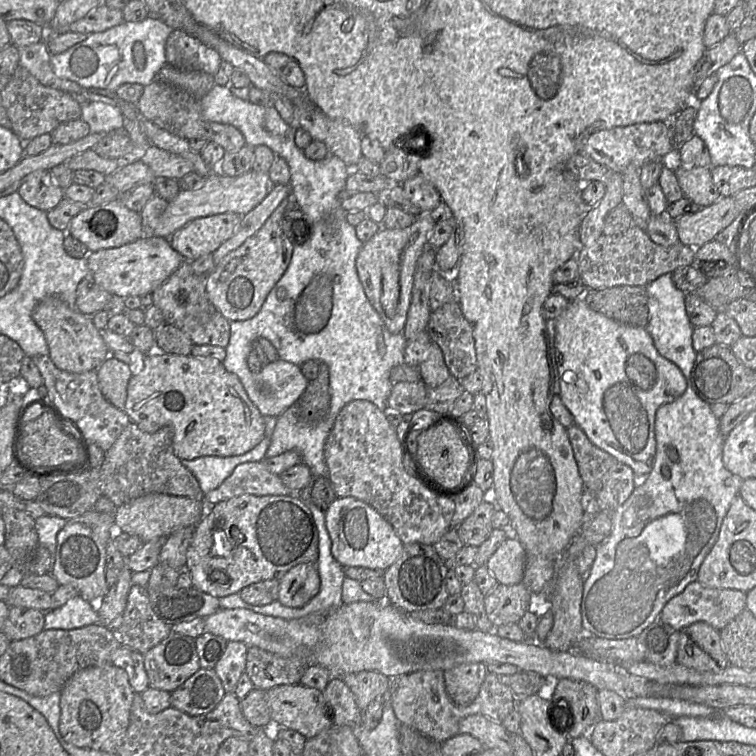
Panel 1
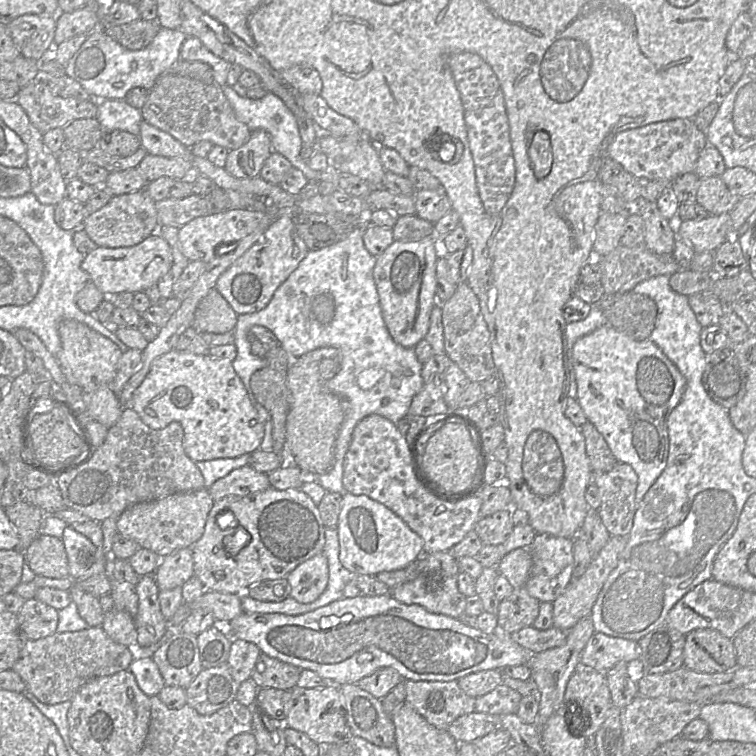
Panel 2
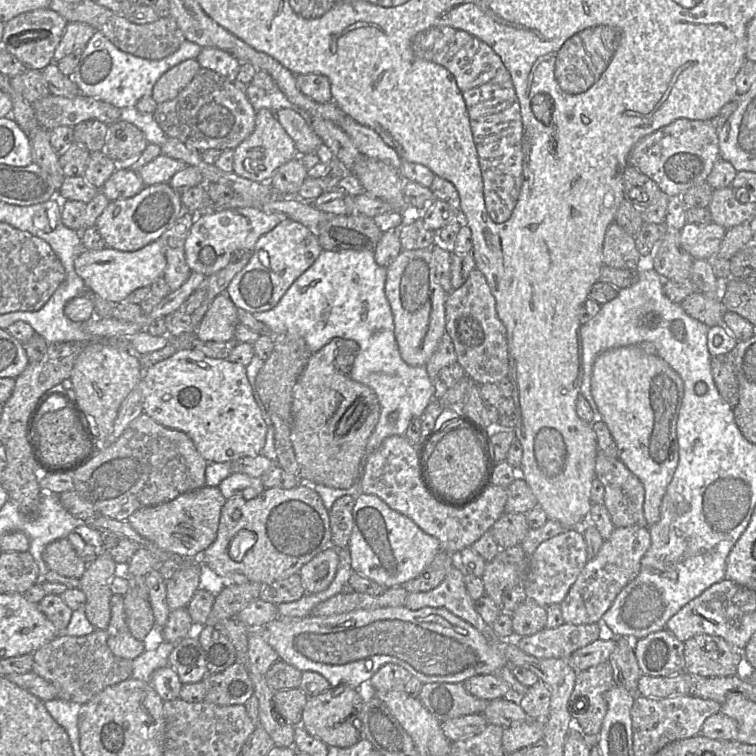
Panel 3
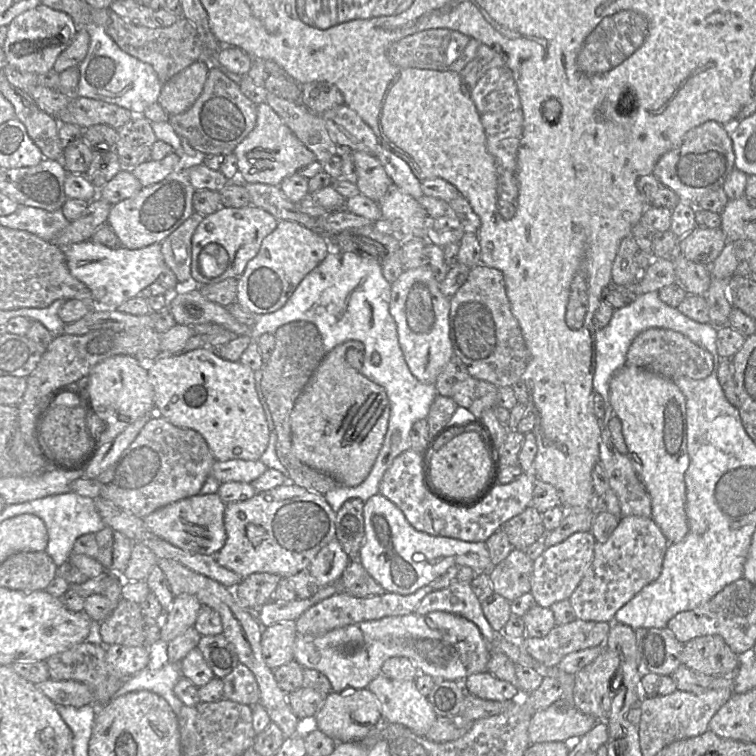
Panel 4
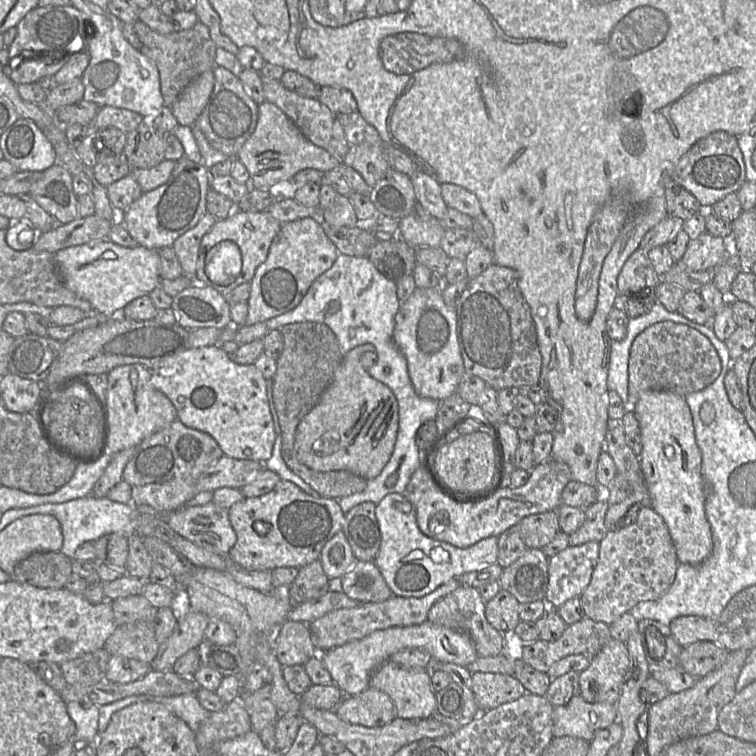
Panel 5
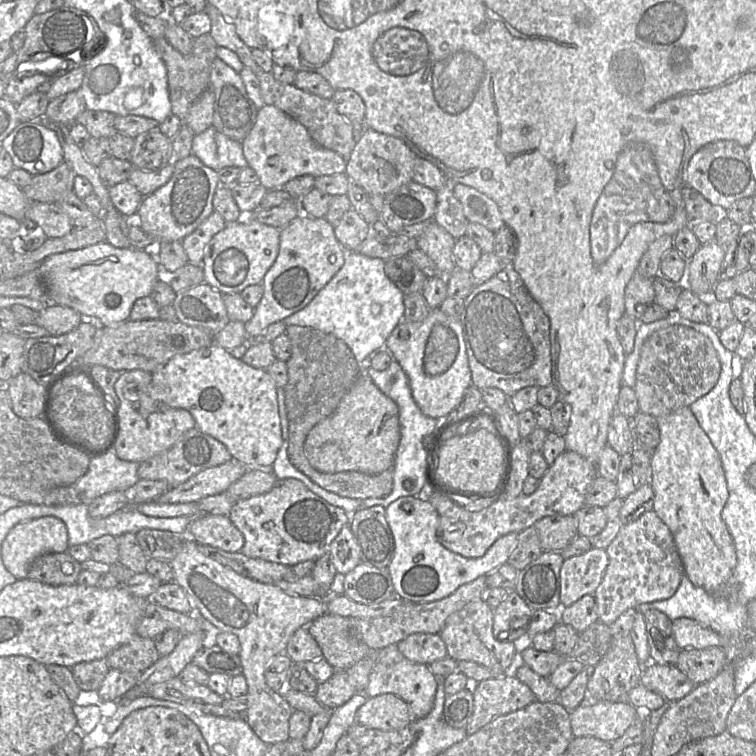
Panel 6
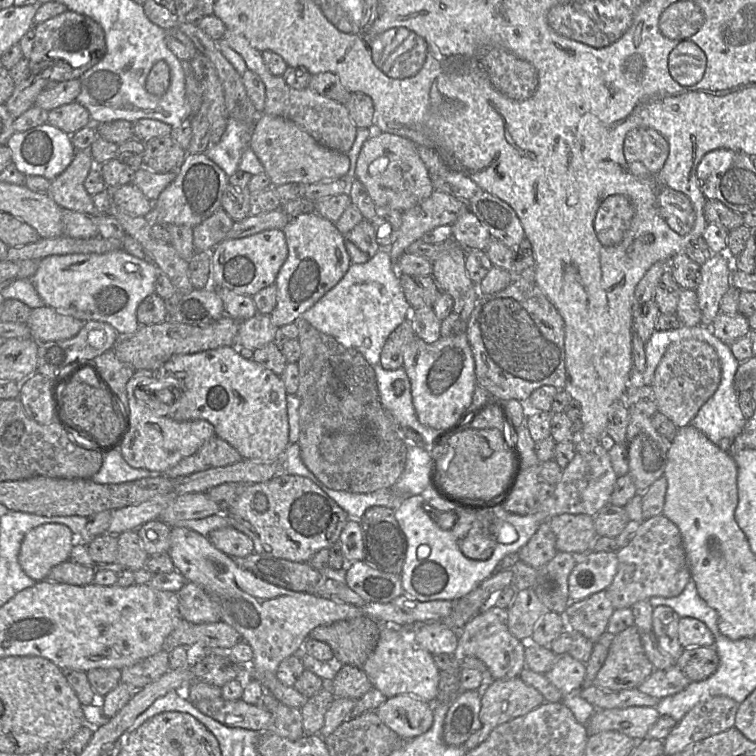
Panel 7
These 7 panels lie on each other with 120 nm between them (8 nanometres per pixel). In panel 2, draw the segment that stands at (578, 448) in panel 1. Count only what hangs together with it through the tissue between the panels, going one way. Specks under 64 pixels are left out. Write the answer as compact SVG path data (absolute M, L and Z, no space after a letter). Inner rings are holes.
M588 420L580 429L585 439L586 453L593 475L611 470L618 461L602 434Z

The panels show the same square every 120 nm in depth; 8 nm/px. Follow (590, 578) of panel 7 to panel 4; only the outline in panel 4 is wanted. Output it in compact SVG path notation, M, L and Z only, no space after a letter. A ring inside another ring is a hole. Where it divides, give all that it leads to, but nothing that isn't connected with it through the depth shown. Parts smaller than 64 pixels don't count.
M576 532L564 541L547 547L533 561L530 593L539 606L550 608L555 602L569 599L592 562L595 544L591 532Z

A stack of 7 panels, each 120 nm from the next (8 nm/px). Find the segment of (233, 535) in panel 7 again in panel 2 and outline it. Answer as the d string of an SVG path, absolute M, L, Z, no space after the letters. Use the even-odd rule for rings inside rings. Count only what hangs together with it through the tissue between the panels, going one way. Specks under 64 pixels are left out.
M202 488L191 492L175 493L157 500L136 503L125 509L120 516L116 518L117 531L119 534L136 541L140 547L149 549L162 558L179 549L191 548L192 545L202 537L208 514L214 502L208 489Z

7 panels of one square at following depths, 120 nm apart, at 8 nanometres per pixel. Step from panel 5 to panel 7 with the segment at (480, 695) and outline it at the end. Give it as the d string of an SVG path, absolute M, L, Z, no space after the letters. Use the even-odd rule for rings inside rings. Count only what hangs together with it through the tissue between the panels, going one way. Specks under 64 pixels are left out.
M520 677L487 681L481 691L480 728L464 743L466 750L471 751L478 747L497 726L529 713L544 702L542 694L524 683Z

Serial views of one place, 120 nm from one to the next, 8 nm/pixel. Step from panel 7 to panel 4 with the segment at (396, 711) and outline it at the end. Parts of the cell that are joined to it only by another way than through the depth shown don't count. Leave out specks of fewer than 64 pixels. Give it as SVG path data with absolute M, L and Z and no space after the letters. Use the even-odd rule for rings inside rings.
M367 688L341 693L331 691L314 715L317 729L336 742L362 739L381 719L381 704Z

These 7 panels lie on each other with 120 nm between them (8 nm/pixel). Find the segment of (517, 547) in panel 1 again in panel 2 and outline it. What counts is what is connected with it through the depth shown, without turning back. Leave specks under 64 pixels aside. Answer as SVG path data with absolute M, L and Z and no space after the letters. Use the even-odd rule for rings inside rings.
M521 547L505 554L497 564L500 575L504 576L514 588L524 587L532 566L529 548Z

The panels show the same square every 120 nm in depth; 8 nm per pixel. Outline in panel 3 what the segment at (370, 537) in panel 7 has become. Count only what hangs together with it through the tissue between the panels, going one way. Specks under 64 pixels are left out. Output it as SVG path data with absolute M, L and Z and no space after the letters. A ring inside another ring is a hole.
M345 495L337 499L329 510L332 546L336 549L348 549L355 502L356 499L353 496Z

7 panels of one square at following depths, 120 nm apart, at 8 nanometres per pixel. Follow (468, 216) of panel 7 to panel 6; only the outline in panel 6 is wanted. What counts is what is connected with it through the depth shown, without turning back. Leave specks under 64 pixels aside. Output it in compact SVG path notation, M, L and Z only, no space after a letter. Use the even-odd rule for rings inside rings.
M452 184L436 190L437 204L433 220L442 226L454 239L466 235L468 219L460 201L454 196Z

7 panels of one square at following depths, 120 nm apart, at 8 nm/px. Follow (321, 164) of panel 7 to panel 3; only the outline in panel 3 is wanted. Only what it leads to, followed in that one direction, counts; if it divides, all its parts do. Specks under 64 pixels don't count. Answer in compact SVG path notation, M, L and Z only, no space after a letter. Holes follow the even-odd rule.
M264 108L256 112L253 132L233 151L233 172L256 182L268 182L278 167L299 156L293 140L279 123L276 114Z

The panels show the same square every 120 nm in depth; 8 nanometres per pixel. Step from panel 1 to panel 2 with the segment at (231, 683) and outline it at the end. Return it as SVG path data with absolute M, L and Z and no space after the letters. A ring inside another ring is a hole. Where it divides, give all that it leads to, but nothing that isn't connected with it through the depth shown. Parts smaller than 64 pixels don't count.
M240 639L232 640L226 664L237 683L251 678L253 668L261 654L260 649L251 642Z

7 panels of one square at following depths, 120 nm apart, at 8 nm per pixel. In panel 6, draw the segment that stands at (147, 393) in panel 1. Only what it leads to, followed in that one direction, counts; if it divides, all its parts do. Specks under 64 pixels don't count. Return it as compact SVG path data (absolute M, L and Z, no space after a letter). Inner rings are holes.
M212 344L207 347L193 350L189 353L172 357L152 371L151 376L152 380L149 385L149 389L151 388L151 397L153 399L159 399L162 403L172 408L187 410L193 416L196 428L223 443L232 455L233 459L241 462L247 467L262 467L269 468L271 470L271 466L276 459L277 453L283 444L283 439L278 410L276 383L265 369L254 368L243 362L241 359L233 357L228 350L217 346L216 344Z

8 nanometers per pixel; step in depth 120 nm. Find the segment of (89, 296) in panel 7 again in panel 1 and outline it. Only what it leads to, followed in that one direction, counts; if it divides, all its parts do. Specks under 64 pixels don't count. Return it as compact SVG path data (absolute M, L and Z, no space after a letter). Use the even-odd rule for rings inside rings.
M156 236L142 237L121 247L90 252L87 256L89 276L110 294L123 298L153 293L179 268L183 260L167 238Z

